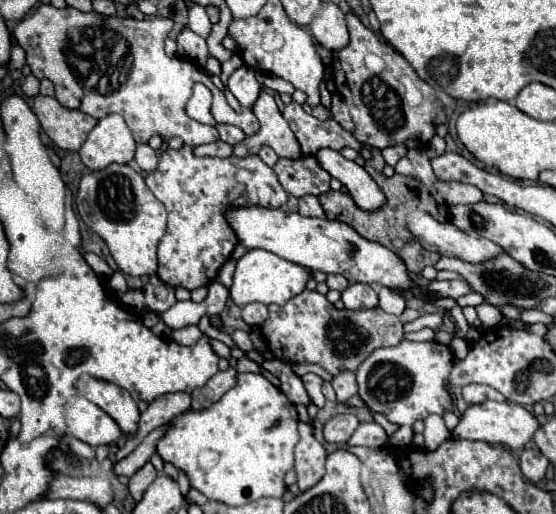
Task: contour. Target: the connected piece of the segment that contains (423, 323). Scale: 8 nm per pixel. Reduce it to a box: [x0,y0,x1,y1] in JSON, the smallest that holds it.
[405,313,443,331]

